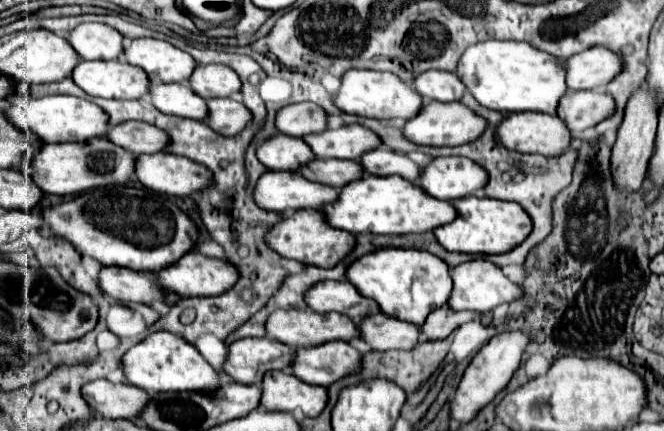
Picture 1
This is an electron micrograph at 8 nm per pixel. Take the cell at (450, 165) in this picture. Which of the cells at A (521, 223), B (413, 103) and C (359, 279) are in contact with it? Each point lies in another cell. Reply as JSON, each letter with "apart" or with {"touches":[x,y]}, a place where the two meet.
{"A":{"touches":[461,196]},"B":"apart","C":"apart"}

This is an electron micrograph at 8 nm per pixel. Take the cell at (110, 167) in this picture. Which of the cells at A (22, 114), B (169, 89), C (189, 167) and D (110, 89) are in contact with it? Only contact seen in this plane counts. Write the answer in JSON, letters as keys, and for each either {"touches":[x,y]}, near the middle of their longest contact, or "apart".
{"A":{"touches":[74,140]},"B":"apart","C":{"touches":[132,167]},"D":"apart"}

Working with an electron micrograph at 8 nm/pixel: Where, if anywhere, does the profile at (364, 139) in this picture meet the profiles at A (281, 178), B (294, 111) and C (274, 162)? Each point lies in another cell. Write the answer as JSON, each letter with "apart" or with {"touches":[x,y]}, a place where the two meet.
{"A":"apart","B":{"touches":[313,132]},"C":{"touches":[307,146]}}

